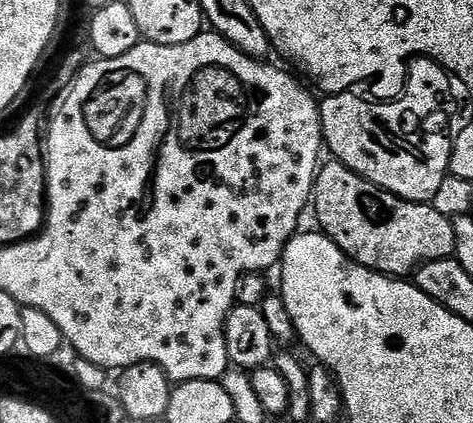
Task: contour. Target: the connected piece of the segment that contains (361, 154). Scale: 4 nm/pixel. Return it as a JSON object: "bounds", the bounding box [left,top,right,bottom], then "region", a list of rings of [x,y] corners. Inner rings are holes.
{"bounds":[321,65,454,203],"region":[[[420,65],[417,81],[422,88],[401,105],[365,105],[354,97],[321,101],[321,131],[328,152],[330,149],[350,171],[404,201],[429,203],[451,173],[449,120],[454,112],[453,97],[449,97],[449,81],[433,65]],[[429,85],[433,85],[433,93],[425,88]]]}

